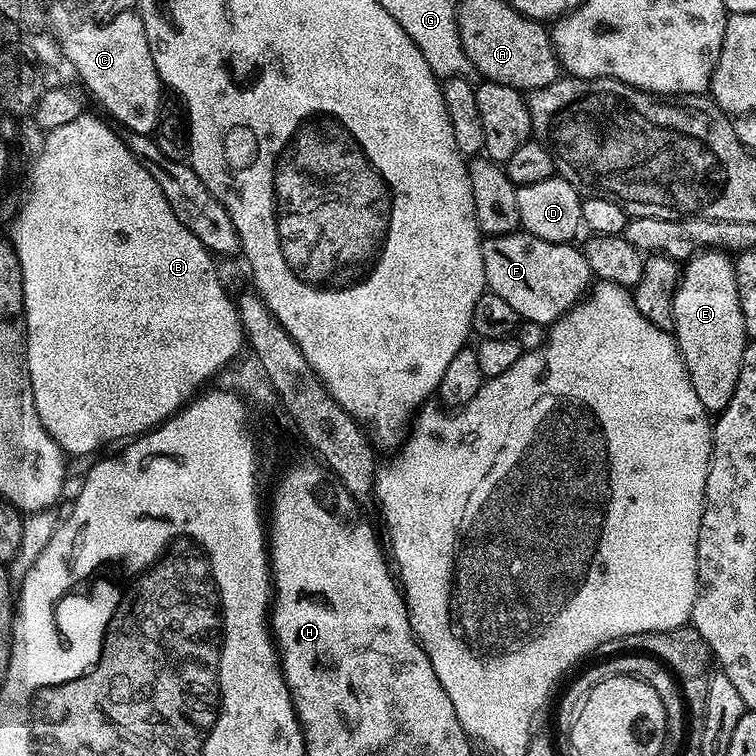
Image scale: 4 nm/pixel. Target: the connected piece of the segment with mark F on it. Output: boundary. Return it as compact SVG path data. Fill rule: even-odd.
M523 230L488 236L482 243L482 266L487 291L498 294L519 314L521 321L551 326L564 316L589 291L594 277L583 251L575 243L546 242Z

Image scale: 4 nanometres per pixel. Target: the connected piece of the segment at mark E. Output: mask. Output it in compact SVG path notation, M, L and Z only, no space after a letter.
M704 250L693 255L692 259L683 265L672 299L671 327L674 329L676 345L680 348L686 370L690 374L690 386L694 386L696 400L702 402L705 413L724 412L726 406L730 406L730 398L734 398L744 351L750 339L742 318L742 306L738 302L736 266L731 255L720 250Z

